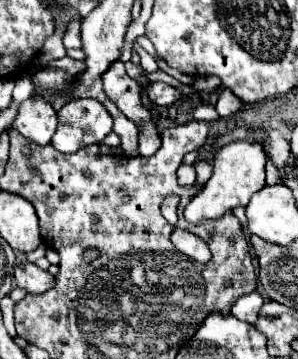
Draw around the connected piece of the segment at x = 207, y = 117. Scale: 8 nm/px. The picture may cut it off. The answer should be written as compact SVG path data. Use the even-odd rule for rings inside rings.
M200 104L200 106L196 106L194 118L196 118L196 120L204 120L204 122L220 120L220 116L218 116L218 112L216 112L216 108L214 108L212 104Z

